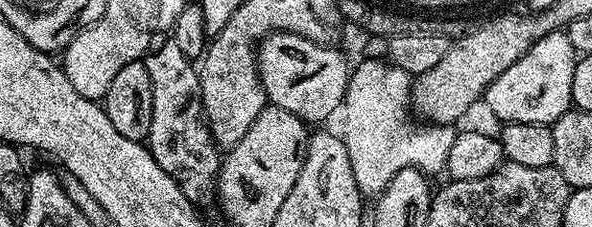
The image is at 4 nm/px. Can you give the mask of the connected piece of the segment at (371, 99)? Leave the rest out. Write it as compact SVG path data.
M362 59L362 64L352 69L349 78L349 89L345 91L345 125L339 129L339 135L347 146L347 158L351 158L351 170L355 174L355 182L359 186L362 197L376 198L404 168L418 168L426 174L445 172L445 163L449 153L450 133L441 126L421 126L416 128L409 124L411 117L411 77L403 70L389 63L388 59Z

